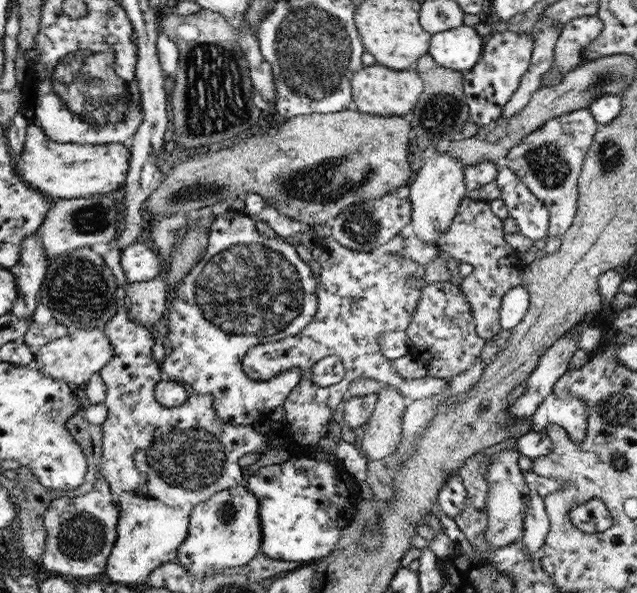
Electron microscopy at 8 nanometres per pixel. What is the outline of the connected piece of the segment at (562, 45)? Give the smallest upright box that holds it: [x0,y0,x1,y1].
[549,16,603,79]

